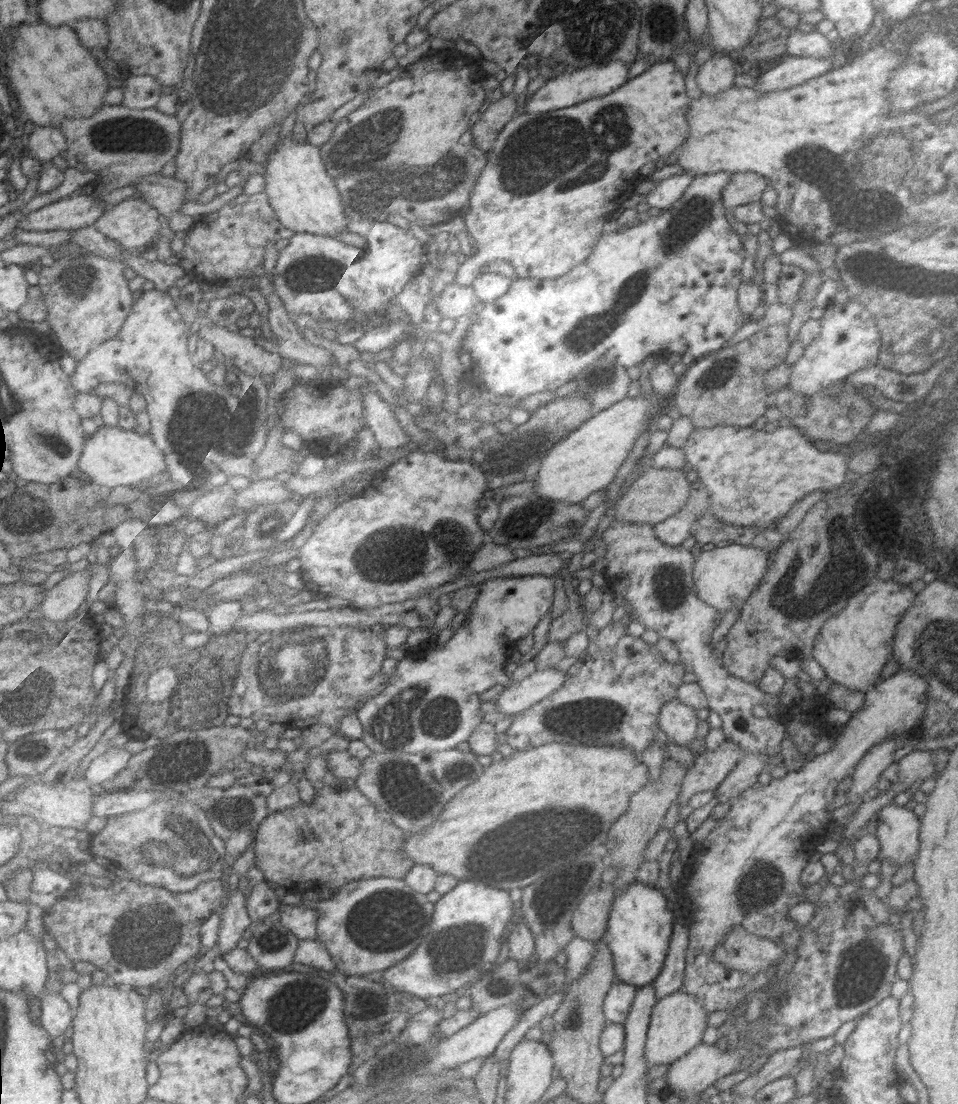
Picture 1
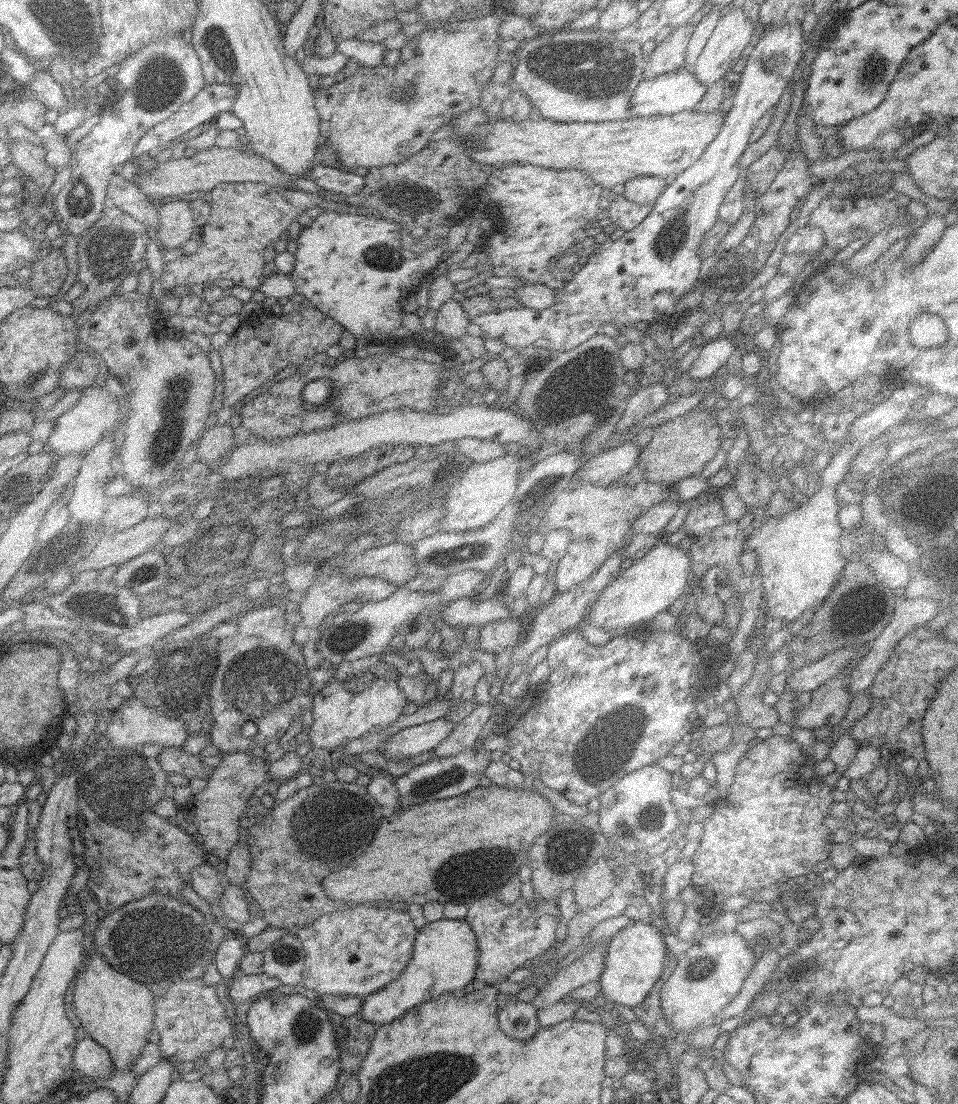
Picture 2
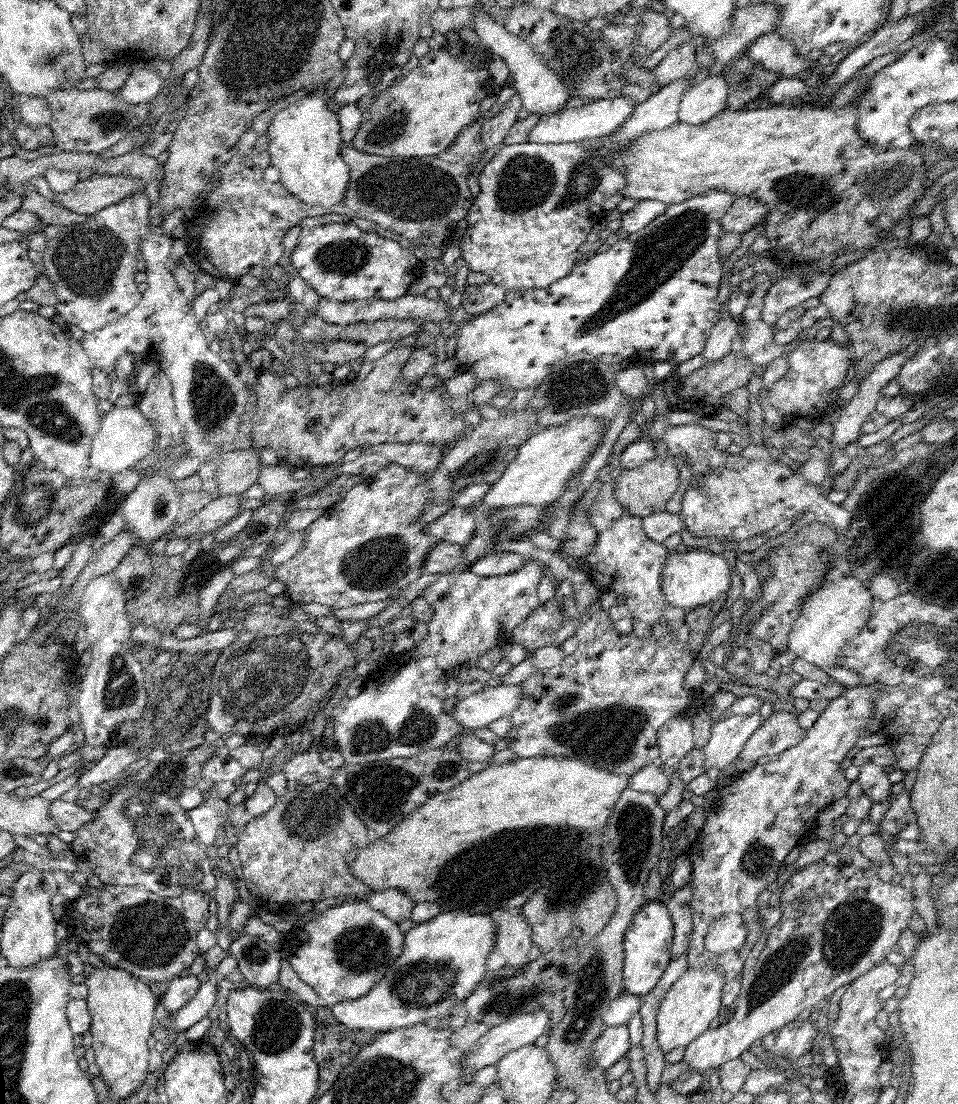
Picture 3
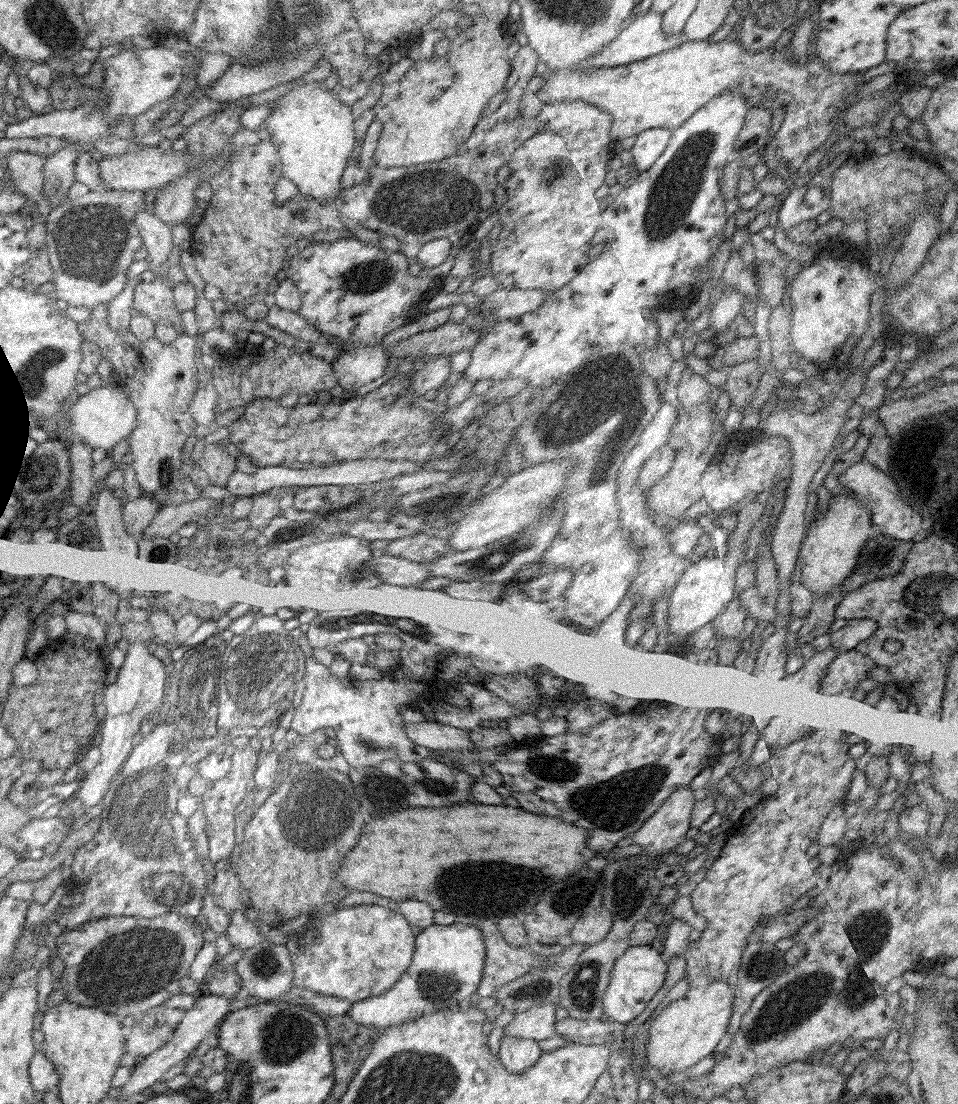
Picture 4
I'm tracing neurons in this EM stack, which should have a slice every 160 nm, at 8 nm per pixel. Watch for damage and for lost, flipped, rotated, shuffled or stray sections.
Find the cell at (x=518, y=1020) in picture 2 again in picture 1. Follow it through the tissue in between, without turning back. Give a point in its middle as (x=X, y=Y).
(x=531, y=1063)

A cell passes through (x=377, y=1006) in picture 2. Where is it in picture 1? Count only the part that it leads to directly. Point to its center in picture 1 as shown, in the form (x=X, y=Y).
(x=468, y=924)

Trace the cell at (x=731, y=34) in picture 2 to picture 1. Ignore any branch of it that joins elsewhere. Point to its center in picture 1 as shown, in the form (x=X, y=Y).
(x=719, y=73)

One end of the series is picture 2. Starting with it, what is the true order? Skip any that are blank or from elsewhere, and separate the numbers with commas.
2, 4, 3, 1

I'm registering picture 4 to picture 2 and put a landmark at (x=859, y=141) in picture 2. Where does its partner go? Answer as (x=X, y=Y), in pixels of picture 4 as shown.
(x=861, y=93)

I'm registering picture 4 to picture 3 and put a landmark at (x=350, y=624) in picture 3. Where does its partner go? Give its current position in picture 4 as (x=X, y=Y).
(x=329, y=631)

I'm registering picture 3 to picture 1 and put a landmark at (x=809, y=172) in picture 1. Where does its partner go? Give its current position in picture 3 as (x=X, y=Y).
(x=804, y=199)

